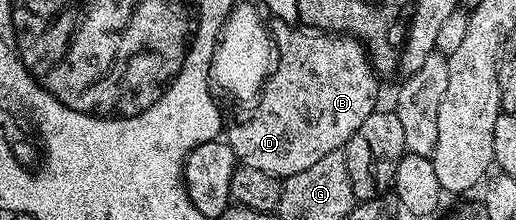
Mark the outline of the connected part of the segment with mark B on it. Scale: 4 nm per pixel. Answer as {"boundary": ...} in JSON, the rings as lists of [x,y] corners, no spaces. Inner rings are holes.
{"boundary":[[[278,23],[277,30],[274,29],[276,47],[283,50],[283,64],[279,76],[271,80],[271,87],[263,86],[261,92],[264,94],[277,94],[277,98],[293,98],[293,94],[301,94],[301,90],[317,90],[317,122],[321,122],[321,138],[317,138],[317,154],[325,156],[327,152],[344,147],[351,135],[358,130],[363,120],[373,114],[377,104],[378,77],[368,58],[368,51],[362,43],[352,35],[336,35],[332,32],[319,32],[310,34],[304,29],[295,30],[292,33],[286,27],[286,23]]]}

